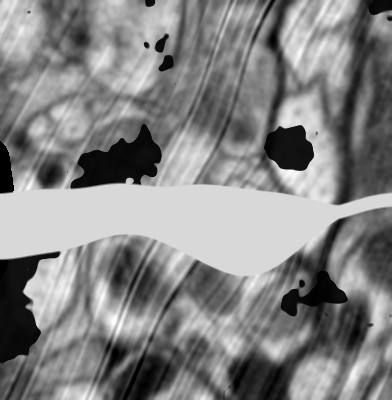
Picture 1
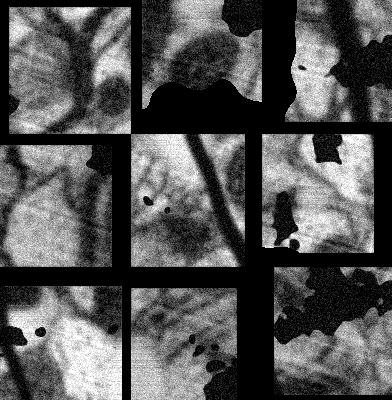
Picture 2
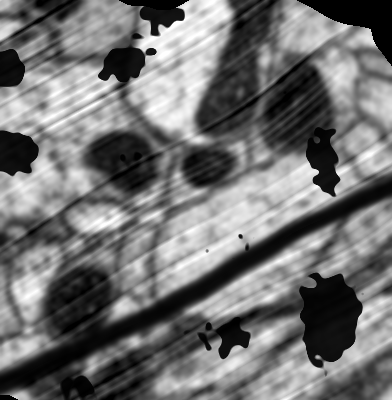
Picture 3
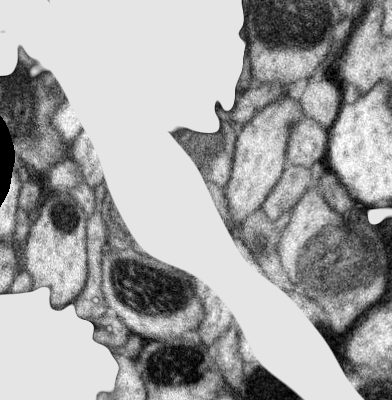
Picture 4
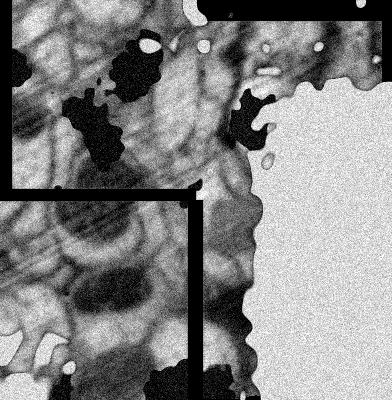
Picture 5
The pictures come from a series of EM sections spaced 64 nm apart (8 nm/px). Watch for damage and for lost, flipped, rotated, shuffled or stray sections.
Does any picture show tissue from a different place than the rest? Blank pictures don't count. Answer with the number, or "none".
3

